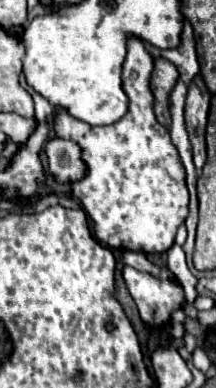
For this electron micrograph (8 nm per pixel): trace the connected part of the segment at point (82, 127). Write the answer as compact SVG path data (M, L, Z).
M140 39L128 41L128 63L124 63L122 83L124 91L130 97L128 113L112 125L92 127L84 121L70 117L64 109L58 111L54 119L54 131L58 137L72 139L82 147L82 159L88 165L88 173L82 181L72 183L72 193L80 199L86 215L94 223L94 235L98 241L106 243L114 249L126 251L142 251L142 253L164 253L172 247L176 229L188 217L188 189L186 189L186 173L182 169L178 151L170 141L170 133L162 127L154 117L154 95L150 91L150 71L154 69L154 59L146 51Z

